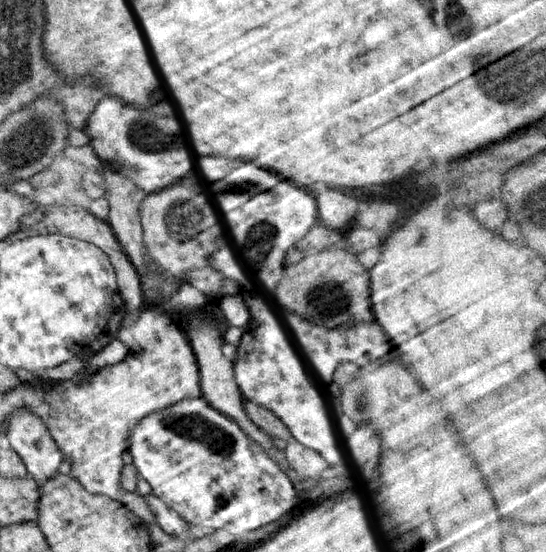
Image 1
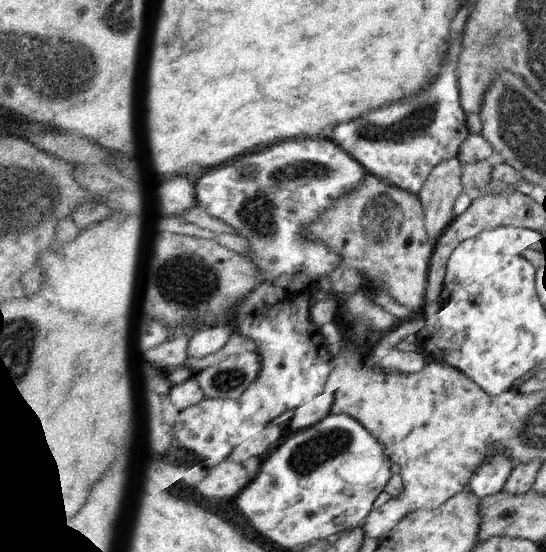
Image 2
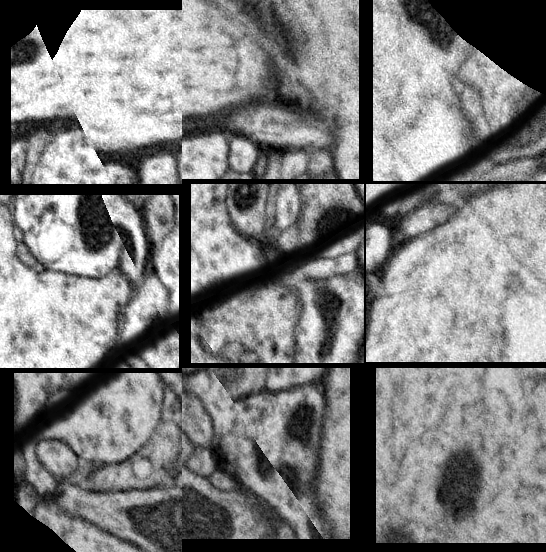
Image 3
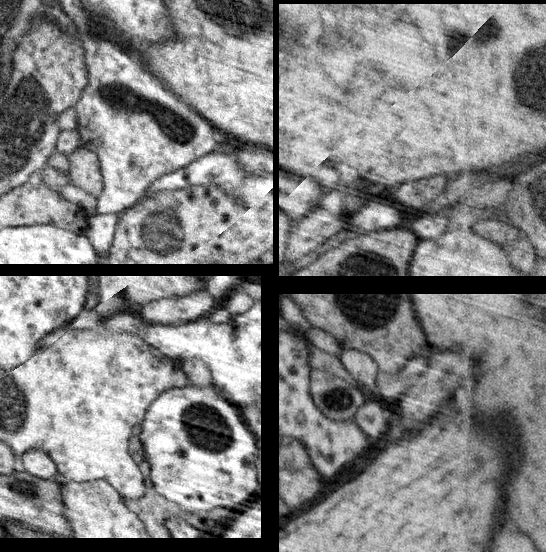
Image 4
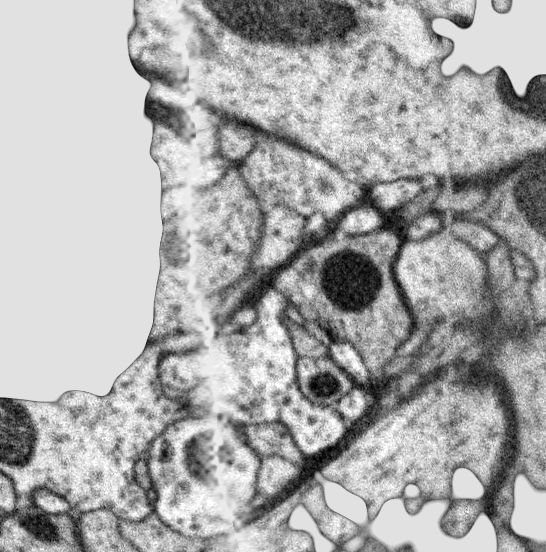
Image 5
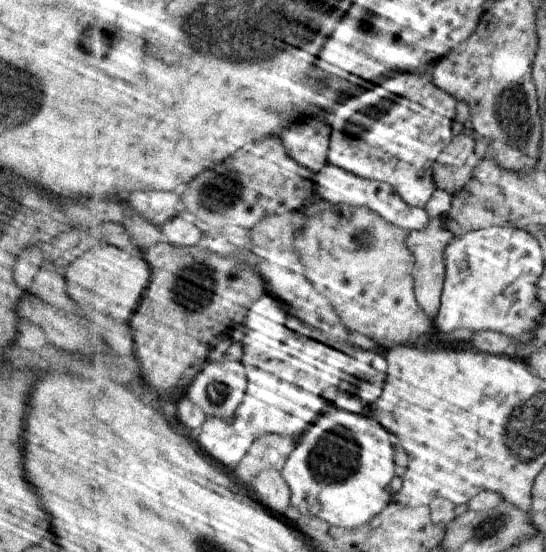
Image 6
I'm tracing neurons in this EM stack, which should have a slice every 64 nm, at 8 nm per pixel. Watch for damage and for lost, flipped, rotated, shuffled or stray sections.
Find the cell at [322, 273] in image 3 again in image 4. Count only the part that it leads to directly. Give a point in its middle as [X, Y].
[313, 231]

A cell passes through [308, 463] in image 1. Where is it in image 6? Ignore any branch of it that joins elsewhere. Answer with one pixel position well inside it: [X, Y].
[268, 485]

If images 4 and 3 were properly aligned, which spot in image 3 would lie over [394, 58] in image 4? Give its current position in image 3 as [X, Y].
[531, 337]

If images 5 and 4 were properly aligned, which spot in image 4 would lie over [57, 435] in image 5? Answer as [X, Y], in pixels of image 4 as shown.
[56, 405]

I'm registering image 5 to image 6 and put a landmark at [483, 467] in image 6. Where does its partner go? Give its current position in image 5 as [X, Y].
[63, 474]

